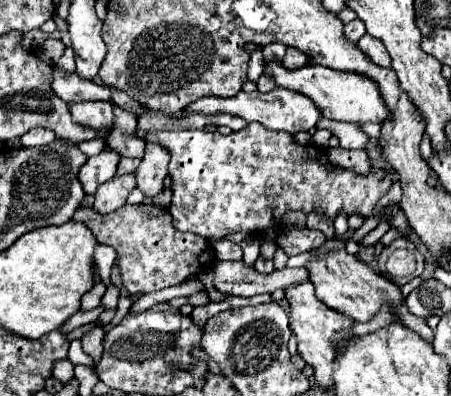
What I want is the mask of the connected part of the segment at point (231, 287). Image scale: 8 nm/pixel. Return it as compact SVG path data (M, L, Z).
M217 262L213 266L215 288L233 296L255 296L275 292L277 288L289 288L297 282L309 282L305 268L283 268L273 274L259 274L243 262Z

